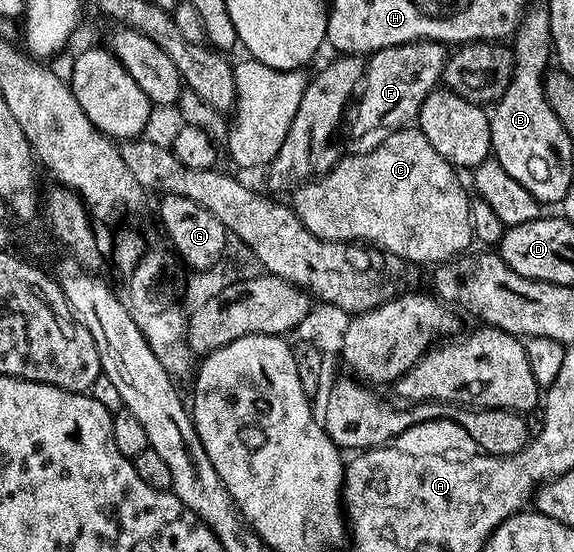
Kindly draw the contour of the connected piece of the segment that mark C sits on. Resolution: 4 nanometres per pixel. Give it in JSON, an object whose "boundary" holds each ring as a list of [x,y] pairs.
{"boundary":[[[406,126],[390,131],[388,135],[384,137],[384,139],[385,138],[386,140],[383,141],[382,144],[375,145],[374,148],[370,150],[370,152],[365,152],[362,154],[362,156],[349,156],[349,154],[342,155],[341,159],[337,161],[337,165],[335,165],[334,168],[330,170],[328,174],[326,174],[325,176],[318,176],[317,179],[310,180],[308,184],[302,184],[300,188],[296,189],[296,191],[292,193],[291,207],[293,211],[297,213],[297,217],[299,217],[300,220],[303,222],[303,226],[307,226],[307,230],[311,230],[311,234],[315,234],[319,238],[323,238],[324,240],[344,240],[346,242],[364,242],[366,245],[384,248],[385,251],[390,252],[391,254],[401,256],[403,257],[403,259],[409,261],[409,263],[414,266],[422,266],[421,264],[429,264],[428,266],[436,266],[438,264],[444,264],[445,261],[454,259],[462,255],[462,253],[464,253],[466,249],[468,249],[465,247],[467,247],[468,244],[472,245],[474,243],[474,238],[473,231],[471,230],[471,218],[469,217],[469,201],[471,199],[471,196],[470,193],[467,191],[467,188],[467,193],[465,193],[465,188],[463,185],[461,185],[460,178],[457,177],[460,176],[458,169],[454,168],[452,164],[448,164],[445,161],[445,159],[443,158],[443,154],[439,154],[439,150],[435,150],[435,146],[431,146],[431,142],[427,142],[427,138],[424,136],[424,134],[421,133],[420,128],[416,126]]]}

